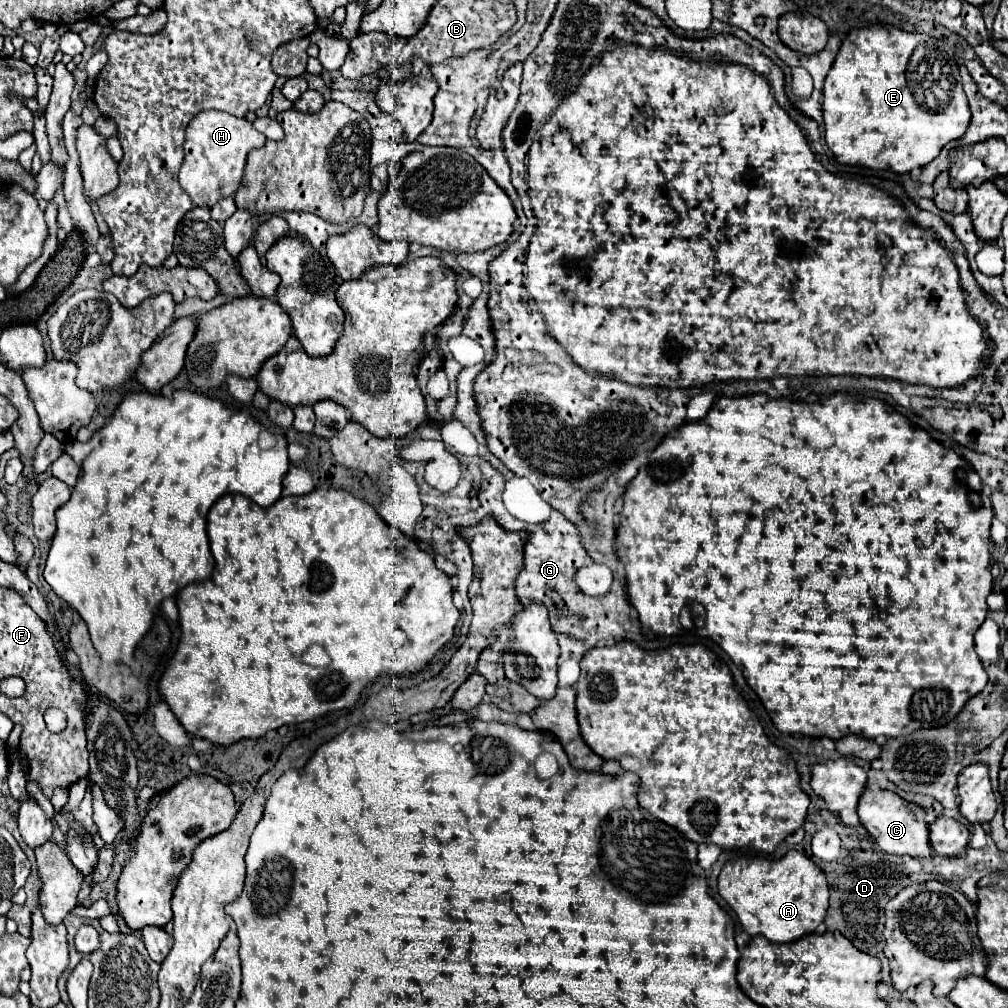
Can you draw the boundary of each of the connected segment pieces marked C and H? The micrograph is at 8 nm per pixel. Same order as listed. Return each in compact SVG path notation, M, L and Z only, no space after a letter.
M866 789L858 803L858 817L866 831L874 837L878 847L892 855L910 855L910 857L932 857L934 849L930 845L930 829L924 821L924 813L914 811L914 803L904 801L892 791L872 791Z
M202 111L186 129L184 163L178 173L180 185L188 191L194 205L212 207L236 191L244 173L248 151L264 145L266 135L256 131L254 125L244 117L234 117L224 111Z

